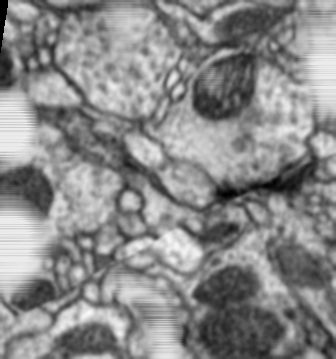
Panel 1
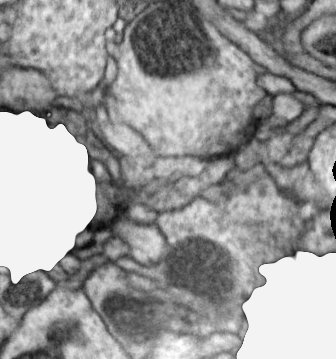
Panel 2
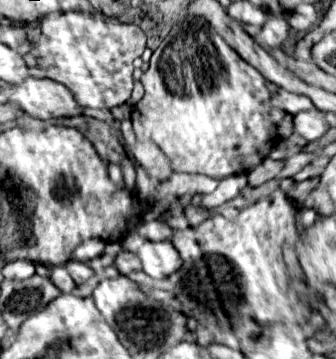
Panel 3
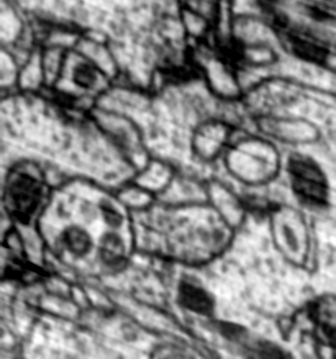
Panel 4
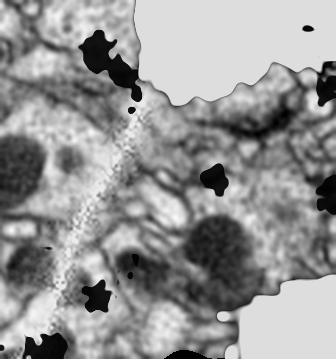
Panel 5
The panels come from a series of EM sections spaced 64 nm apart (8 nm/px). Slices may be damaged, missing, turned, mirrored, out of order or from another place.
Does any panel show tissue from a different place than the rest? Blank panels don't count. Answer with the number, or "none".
4

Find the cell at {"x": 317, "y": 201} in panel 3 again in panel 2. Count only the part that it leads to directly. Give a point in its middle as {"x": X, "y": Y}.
{"x": 304, "y": 188}

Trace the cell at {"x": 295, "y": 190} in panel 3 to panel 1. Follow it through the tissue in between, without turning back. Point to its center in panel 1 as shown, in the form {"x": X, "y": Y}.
{"x": 327, "y": 231}

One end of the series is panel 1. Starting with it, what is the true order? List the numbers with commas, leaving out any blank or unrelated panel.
1, 5, 2, 3

